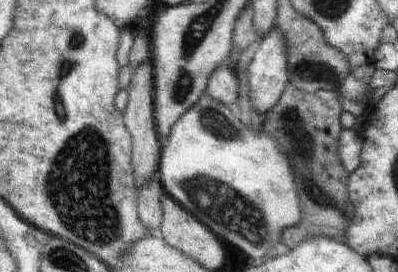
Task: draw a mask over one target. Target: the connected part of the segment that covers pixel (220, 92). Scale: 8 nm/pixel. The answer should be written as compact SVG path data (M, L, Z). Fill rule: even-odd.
M227 66L217 67L207 83L206 94L211 99L223 103L227 107L234 108L239 97L239 80L235 72Z

